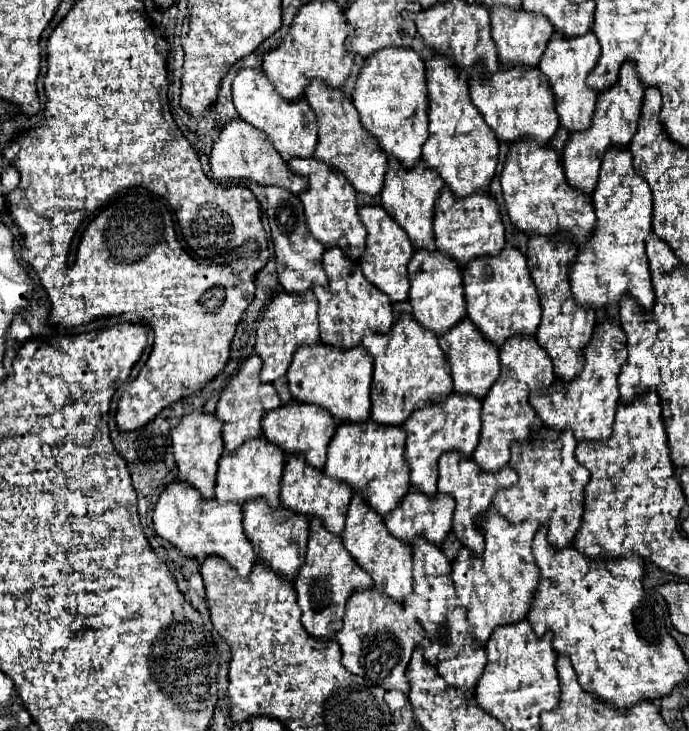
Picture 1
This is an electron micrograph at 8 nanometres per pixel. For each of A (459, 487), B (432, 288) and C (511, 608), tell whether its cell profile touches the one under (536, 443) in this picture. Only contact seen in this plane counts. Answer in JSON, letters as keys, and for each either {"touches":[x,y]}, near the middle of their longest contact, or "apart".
{"A":{"touches":[508,487]},"B":"apart","C":{"touches":[513,522]}}

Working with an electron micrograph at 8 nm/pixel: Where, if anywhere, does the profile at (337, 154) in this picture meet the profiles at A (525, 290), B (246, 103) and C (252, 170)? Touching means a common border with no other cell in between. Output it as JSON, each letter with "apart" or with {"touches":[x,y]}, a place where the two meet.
{"A":"apart","B":{"touches":[316,122]},"C":"apart"}

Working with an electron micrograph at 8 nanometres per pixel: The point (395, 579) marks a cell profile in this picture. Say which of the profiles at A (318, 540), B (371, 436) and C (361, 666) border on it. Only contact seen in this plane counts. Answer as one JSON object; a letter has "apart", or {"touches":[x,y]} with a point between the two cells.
{"A":{"touches":[355,560]},"B":{"touches":[368,504]},"C":{"touches":[386,594]}}

